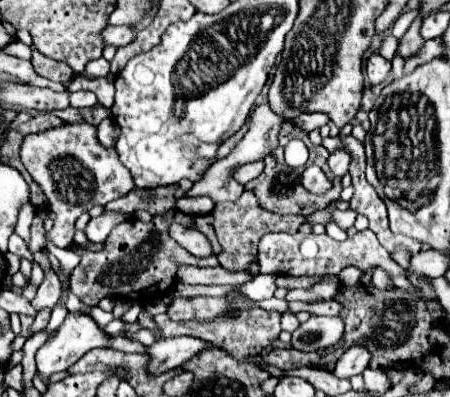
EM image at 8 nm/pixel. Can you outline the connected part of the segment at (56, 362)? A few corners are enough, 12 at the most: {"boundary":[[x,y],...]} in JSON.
{"boundary":[[68,313],[38,349],[36,373],[66,371],[96,347],[120,349],[88,317]]}

